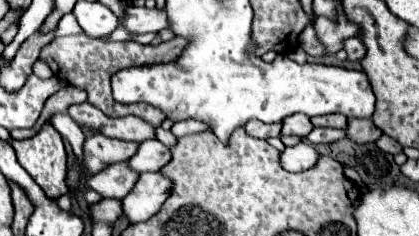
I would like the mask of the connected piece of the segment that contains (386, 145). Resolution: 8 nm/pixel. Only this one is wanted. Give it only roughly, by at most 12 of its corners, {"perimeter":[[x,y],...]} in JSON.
{"perimeter":[[389,136],[375,142],[383,152],[399,154],[403,148]]}

